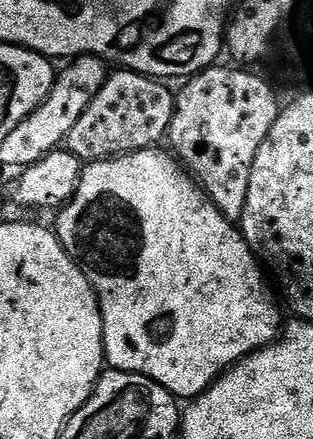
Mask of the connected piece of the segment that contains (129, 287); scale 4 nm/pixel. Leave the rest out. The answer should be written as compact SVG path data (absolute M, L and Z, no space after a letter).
M152 147L84 164L74 195L58 210L59 218L56 219L55 225L53 224L53 232L59 238L64 251L77 262L85 279L89 279L97 295L99 310L103 316L103 356L106 364L110 368L120 369L126 373L145 375L168 389L177 399L184 399L183 397L194 399L201 396L216 381L220 373L226 373L241 358L279 340L281 321L279 325L279 309L275 306L270 291L267 290L268 278L261 268L261 262L237 228L236 222L221 215L219 208L208 199L198 184L186 172L181 171L178 160L170 152L158 153L158 151L158 148Z

